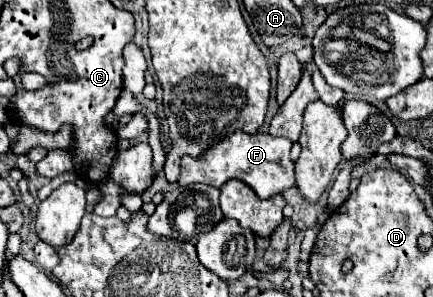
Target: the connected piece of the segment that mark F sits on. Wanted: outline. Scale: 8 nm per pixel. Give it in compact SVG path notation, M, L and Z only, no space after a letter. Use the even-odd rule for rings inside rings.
M237 131L225 137L215 147L207 149L197 159L183 157L179 185L187 187L193 183L207 183L213 187L221 187L229 179L239 179L245 185L249 185L261 199L269 199L295 185L293 161L289 159L289 151L291 151L291 141L285 137L273 137L265 133L247 135L247 133Z

